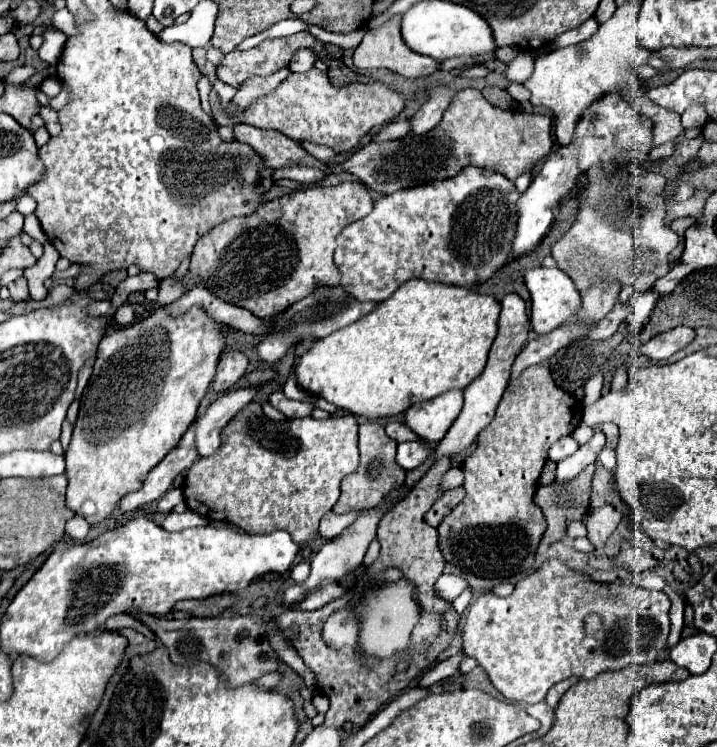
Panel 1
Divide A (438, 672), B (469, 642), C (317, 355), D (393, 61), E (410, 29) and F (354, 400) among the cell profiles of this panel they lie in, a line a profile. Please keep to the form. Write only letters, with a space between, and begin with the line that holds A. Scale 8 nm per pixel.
A
B
C F
D
E

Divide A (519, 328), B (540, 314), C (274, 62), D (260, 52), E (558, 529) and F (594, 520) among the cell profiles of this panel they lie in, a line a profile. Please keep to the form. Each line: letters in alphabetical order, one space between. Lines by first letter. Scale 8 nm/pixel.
A
B
C D
E
F

